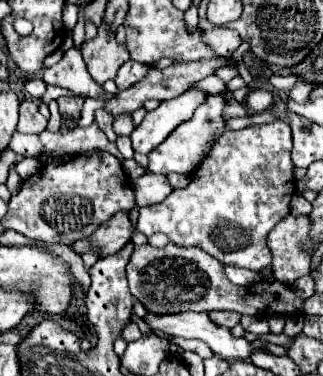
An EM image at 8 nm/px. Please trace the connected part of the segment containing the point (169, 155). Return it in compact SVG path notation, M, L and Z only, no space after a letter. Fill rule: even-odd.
M228 90L218 92L218 94L208 94L204 104L200 104L200 108L196 108L192 120L186 120L184 124L180 124L158 148L154 148L148 154L148 170L154 174L170 174L170 172L186 172L190 174L200 160L206 154L208 142L216 140L216 132L224 132L226 130L226 118L224 118L224 108L226 108L226 98Z

